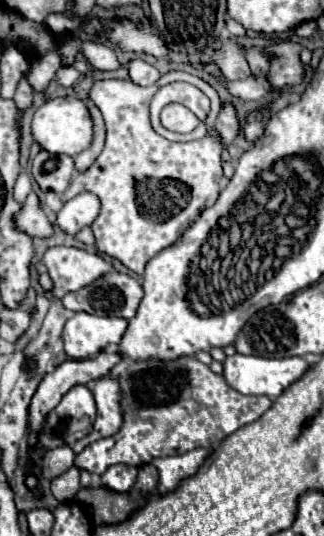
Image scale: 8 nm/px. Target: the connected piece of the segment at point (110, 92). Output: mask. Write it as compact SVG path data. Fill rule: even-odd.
M167 72L155 84L145 88L133 84L131 80L99 80L93 84L89 98L95 106L99 106L105 120L105 148L87 172L78 173L72 180L62 199L66 203L87 190L101 200L101 212L91 226L95 234L95 248L97 252L121 260L135 274L143 274L145 264L155 254L171 246L205 208L215 204L219 196L219 178L223 176L223 146L215 136L195 142L169 142L151 128L149 102L161 86L171 82L189 82L209 96L213 110L209 126L213 128L215 110L221 108L221 100L217 92L197 76L187 72Z

